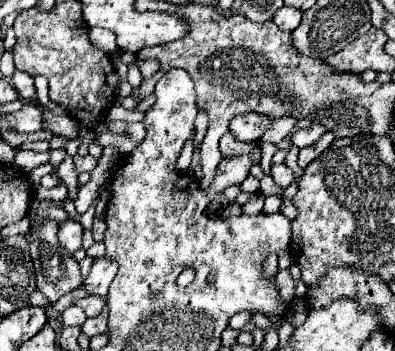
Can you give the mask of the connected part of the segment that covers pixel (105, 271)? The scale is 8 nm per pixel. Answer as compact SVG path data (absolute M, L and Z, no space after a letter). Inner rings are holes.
M99 257L95 259L91 271L89 271L89 277L85 279L85 289L91 293L91 295L101 295L105 297L107 295L107 289L109 289L109 283L113 281L113 277L117 275L117 265L115 261L107 259L107 257Z

